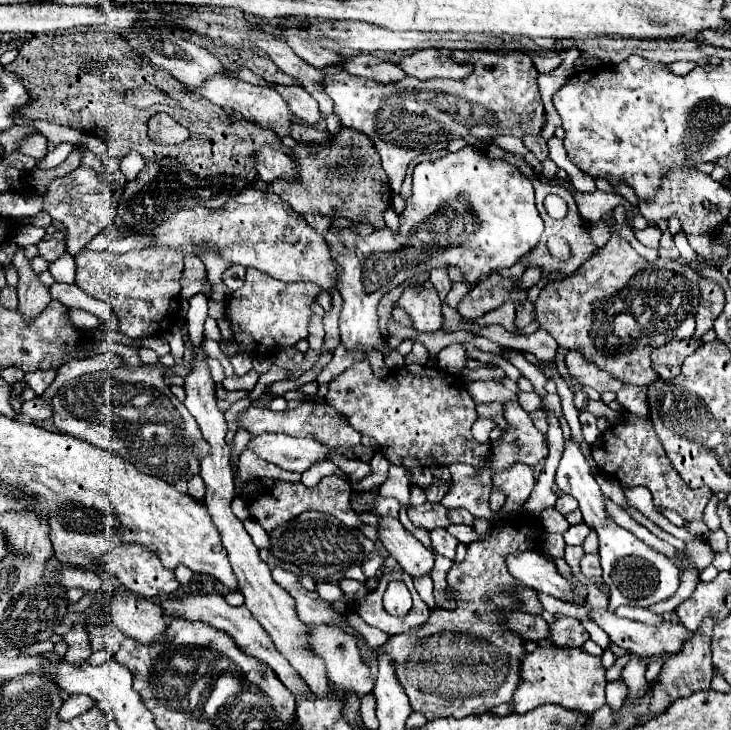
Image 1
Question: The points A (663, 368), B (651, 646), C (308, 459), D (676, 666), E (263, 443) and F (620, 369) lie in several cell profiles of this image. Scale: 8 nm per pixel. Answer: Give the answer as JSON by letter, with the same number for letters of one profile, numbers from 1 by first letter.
{"A":1,"B":2,"C":3,"D":4,"E":3,"F":5}

